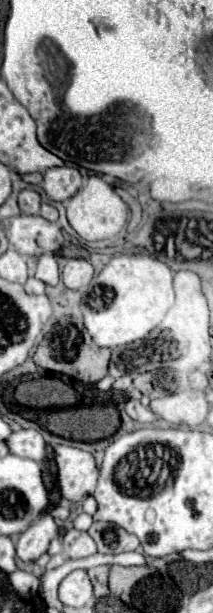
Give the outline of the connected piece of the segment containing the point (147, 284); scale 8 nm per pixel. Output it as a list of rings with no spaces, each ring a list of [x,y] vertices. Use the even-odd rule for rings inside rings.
[[[116,255],[96,275],[82,297],[82,315],[88,333],[98,347],[118,347],[144,339],[160,325],[174,305],[172,269],[152,255]]]

